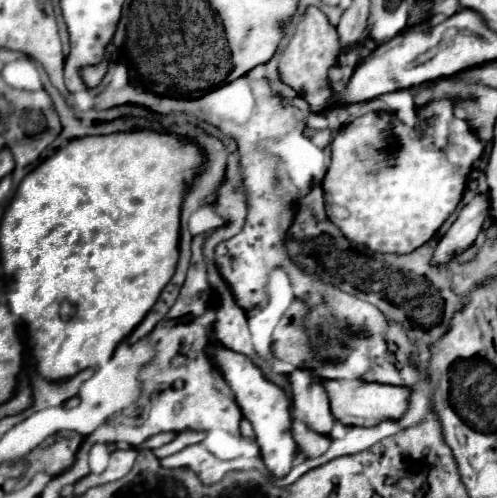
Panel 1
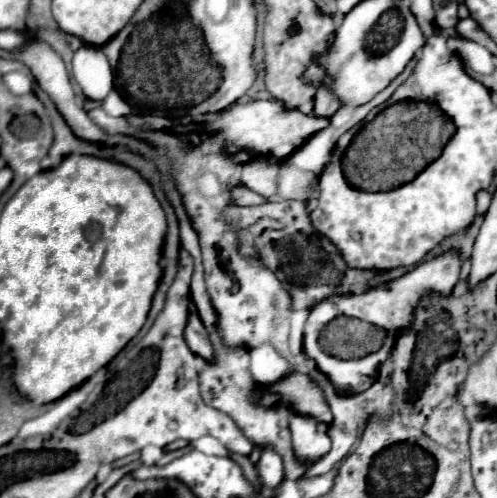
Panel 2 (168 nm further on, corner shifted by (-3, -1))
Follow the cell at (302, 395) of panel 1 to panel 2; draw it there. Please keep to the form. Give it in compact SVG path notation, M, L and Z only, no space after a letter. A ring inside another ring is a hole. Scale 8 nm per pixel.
M289 407L289 421L291 421L291 435L293 447L299 461L313 463L323 457L331 449L331 439L327 435L325 423L315 423L315 419L303 419L303 415L295 415Z

